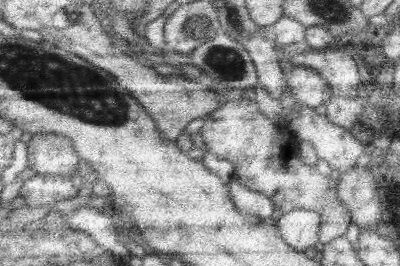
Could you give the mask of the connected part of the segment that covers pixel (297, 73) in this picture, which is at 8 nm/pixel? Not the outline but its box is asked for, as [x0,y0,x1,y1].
[288,67,332,107]

